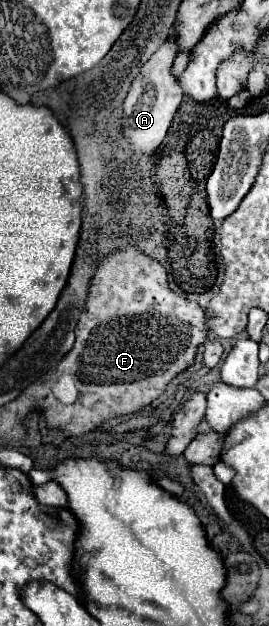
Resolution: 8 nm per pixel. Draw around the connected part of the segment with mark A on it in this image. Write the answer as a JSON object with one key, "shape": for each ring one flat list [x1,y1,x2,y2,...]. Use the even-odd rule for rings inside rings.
{"shape":[[172,36,164,40,164,44,150,56,150,60,142,66,140,74,132,82,128,98,124,102,124,136,132,142,132,146,142,154,152,154,160,142,166,138,166,132,172,124,172,118,182,102,182,86,178,78,172,74,172,64,178,54,178,46],[148,86,152,88,152,96,146,96],[146,96,146,98,144,98]]}

